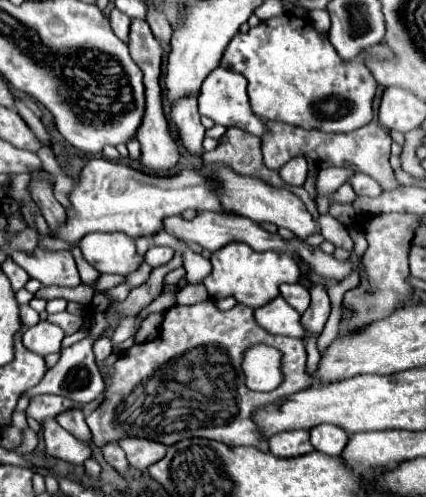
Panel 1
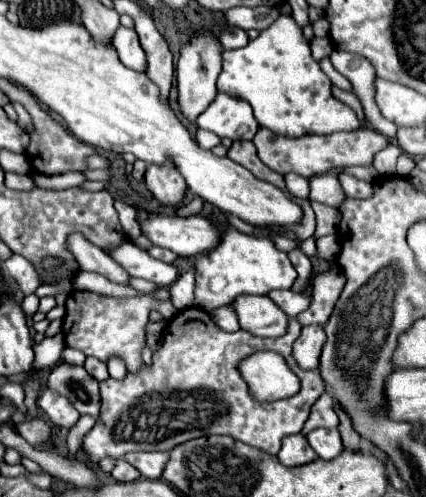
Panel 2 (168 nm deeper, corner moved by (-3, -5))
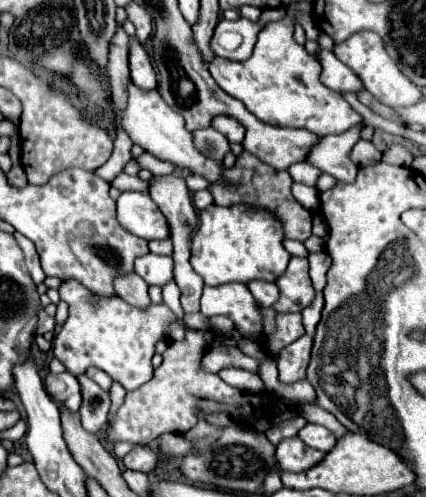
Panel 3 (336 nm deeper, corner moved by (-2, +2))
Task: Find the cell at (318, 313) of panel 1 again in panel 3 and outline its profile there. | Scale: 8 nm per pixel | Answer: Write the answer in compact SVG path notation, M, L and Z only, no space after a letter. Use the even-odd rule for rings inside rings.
M302 335L288 347L280 351L278 357L278 371L280 371L280 381L284 383L294 383L306 377L306 367L308 367L308 357L312 351L312 337Z

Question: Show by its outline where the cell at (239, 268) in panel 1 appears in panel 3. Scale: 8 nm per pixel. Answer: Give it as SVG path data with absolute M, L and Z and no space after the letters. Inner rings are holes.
M210 205L200 211L200 227L192 237L190 265L208 287L234 281L276 281L276 277L286 273L290 261L290 253L284 249L282 241L282 225L276 217L264 211L250 211L246 205Z

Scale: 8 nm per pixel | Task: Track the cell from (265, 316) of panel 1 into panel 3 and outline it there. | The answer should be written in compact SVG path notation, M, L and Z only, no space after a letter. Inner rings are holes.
M228 283L218 287L204 287L200 303L202 315L226 315L236 323L236 329L242 335L262 333L262 307L256 305L256 299L252 297L252 293L248 293L246 285Z

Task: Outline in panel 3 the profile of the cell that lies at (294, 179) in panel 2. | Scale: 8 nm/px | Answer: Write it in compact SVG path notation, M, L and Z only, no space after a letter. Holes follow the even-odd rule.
M294 183L292 185L292 195L306 207L306 209L316 209L318 207L318 191L314 191L312 187L308 185L302 185L302 183Z

